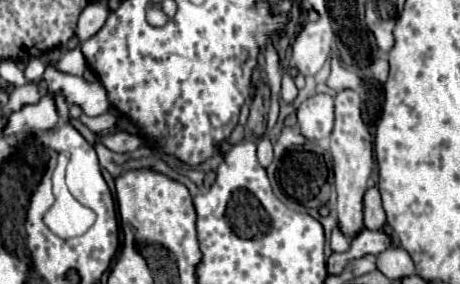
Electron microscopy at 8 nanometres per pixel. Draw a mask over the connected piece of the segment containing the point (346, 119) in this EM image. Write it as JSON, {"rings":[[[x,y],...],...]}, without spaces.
{"rings":[[[352,89],[336,93],[336,123],[330,137],[330,151],[334,157],[334,175],[338,189],[338,227],[344,235],[354,237],[362,227],[362,195],[368,187],[368,177],[375,167],[373,137],[368,133],[368,125],[362,121],[362,101]]]}

